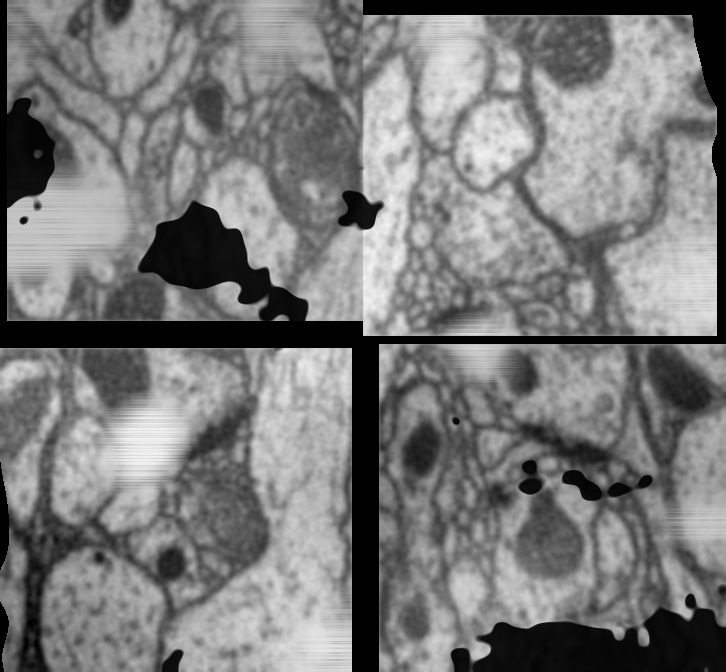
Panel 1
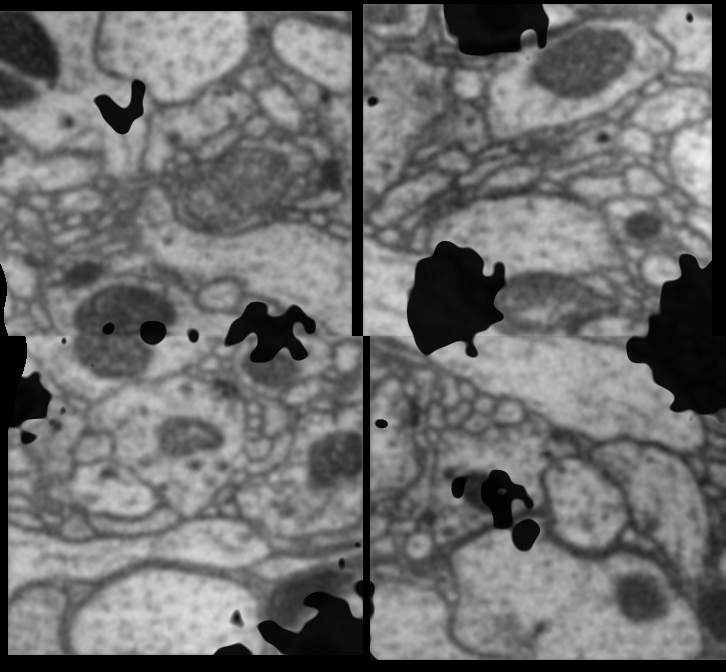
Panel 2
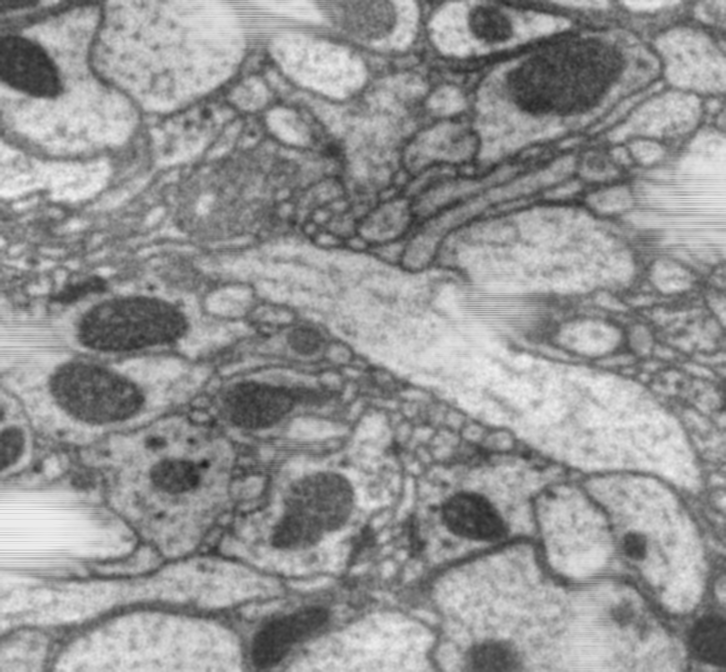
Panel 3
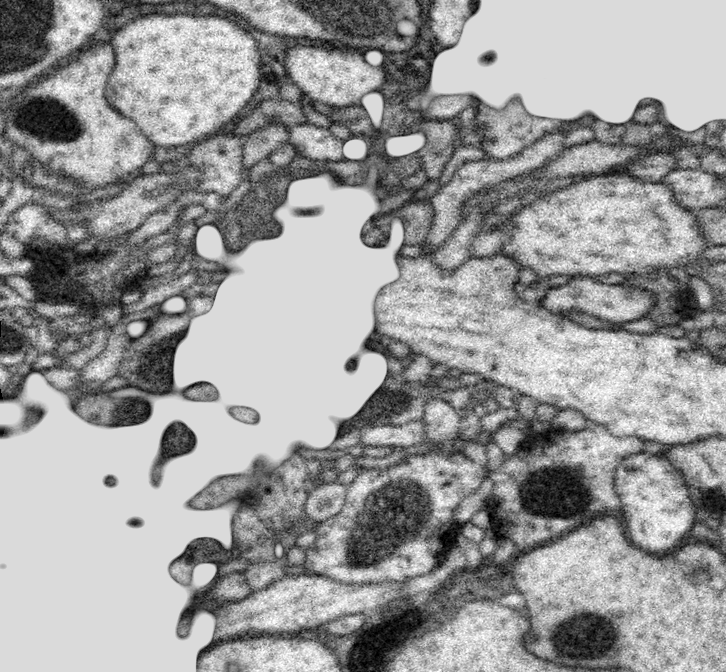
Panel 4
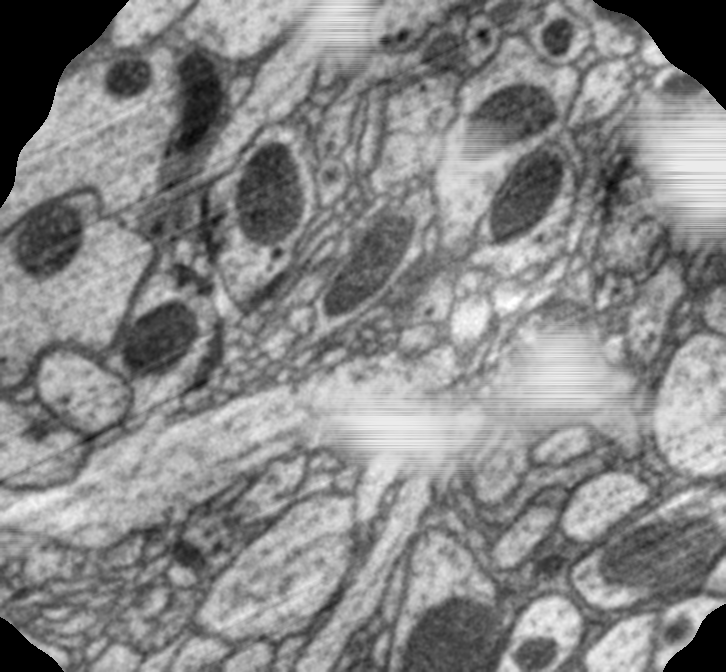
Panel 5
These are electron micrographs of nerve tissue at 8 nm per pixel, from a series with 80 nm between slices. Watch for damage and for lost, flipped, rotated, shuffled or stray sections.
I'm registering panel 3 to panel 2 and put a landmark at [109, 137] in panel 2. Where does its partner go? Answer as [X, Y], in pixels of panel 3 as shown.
[104, 150]

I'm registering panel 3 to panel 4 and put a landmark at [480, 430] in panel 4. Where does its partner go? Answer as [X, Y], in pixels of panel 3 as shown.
[414, 439]

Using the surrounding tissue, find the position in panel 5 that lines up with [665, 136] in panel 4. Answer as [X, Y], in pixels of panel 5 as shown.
[317, 671]

